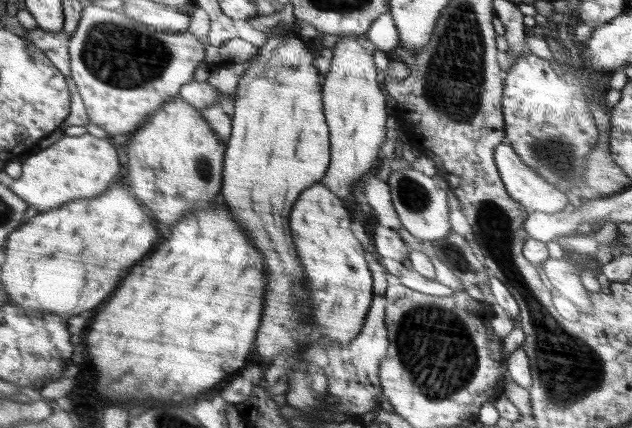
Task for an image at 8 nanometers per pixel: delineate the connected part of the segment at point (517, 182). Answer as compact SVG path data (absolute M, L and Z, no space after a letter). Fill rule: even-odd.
M503 141L494 148L494 151L497 171L501 181L505 185L508 195L510 195L514 201L521 203L526 208L530 207L530 209L534 209L534 211L542 211L549 214L562 212L565 209L569 203L566 194L555 185L542 179L532 167L528 167L526 162L520 159L520 156L509 143Z

